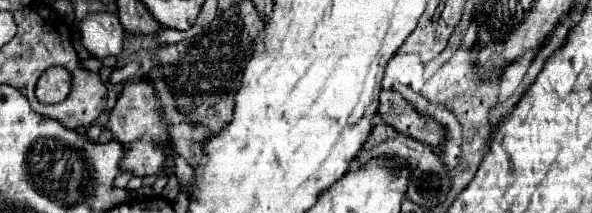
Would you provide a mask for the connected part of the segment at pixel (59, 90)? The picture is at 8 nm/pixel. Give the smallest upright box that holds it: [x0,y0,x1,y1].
[37,68,71,104]

